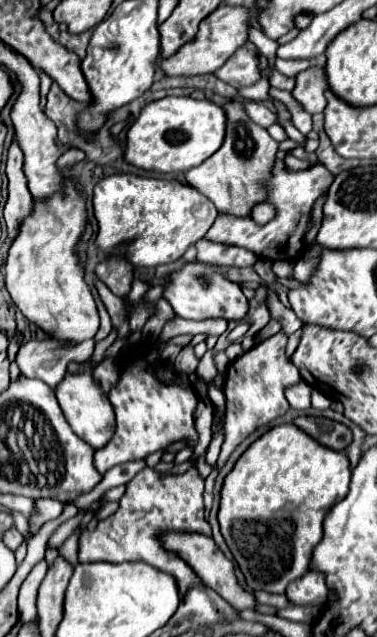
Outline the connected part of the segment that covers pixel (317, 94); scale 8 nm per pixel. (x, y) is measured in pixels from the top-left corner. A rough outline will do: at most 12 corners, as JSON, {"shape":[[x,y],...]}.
{"shape":[[325,69],[297,75],[293,99],[311,115],[325,109]]}

